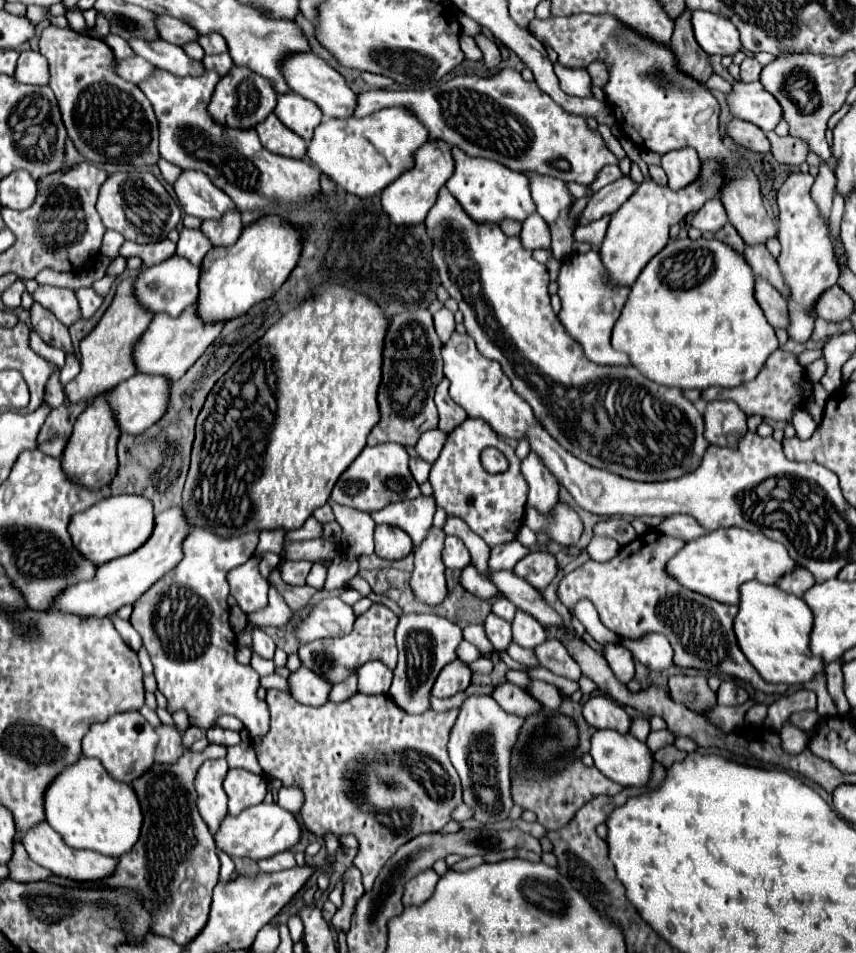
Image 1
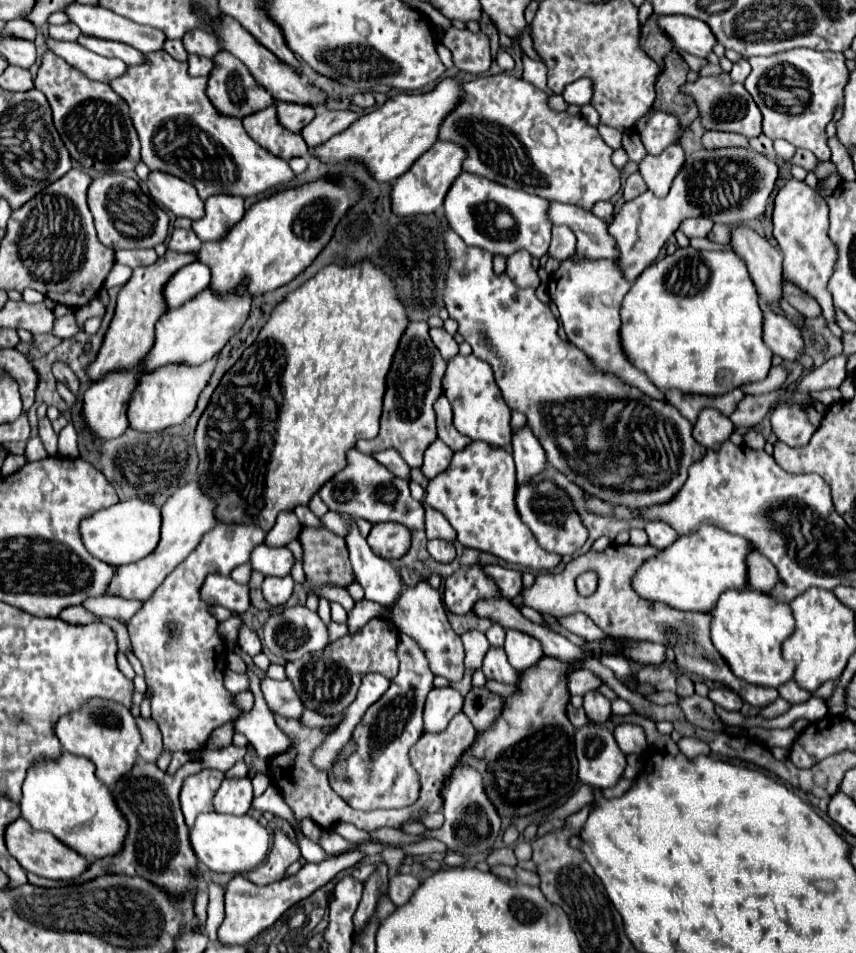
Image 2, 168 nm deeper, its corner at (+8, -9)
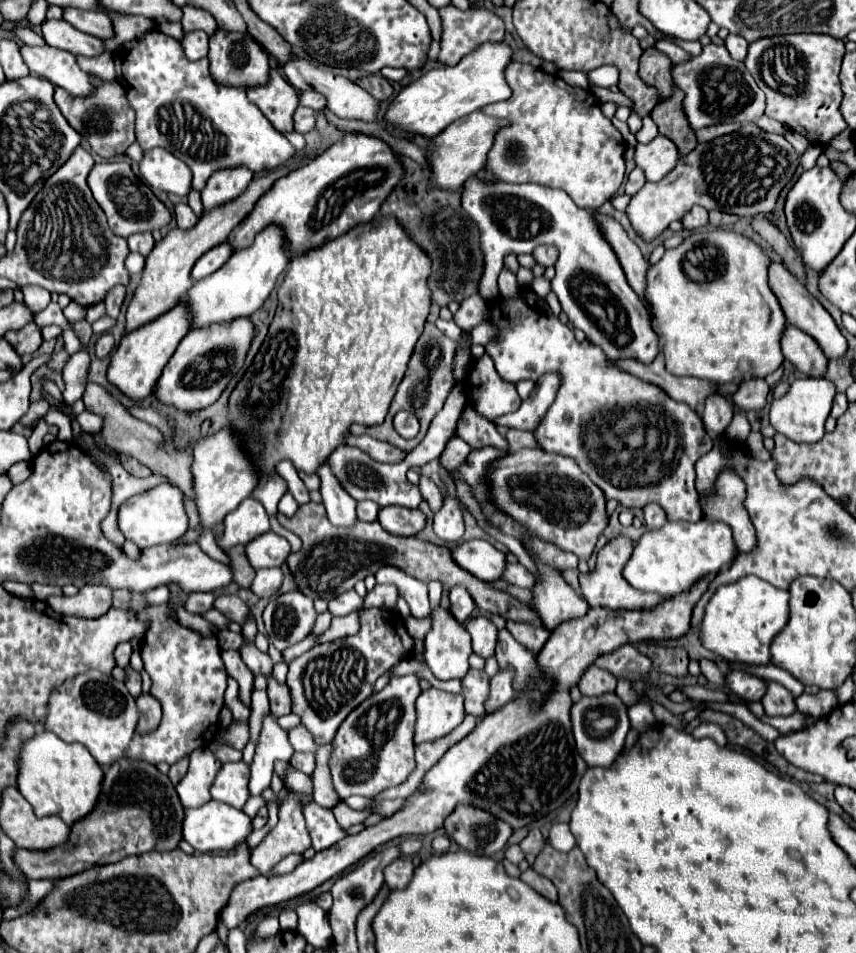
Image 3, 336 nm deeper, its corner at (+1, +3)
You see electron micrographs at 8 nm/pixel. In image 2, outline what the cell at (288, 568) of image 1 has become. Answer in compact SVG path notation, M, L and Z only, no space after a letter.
M284 576L284 578L264 578L264 582L262 582L264 600L270 606L282 606L282 604L286 604L288 598L292 596L292 588L294 588L292 576Z

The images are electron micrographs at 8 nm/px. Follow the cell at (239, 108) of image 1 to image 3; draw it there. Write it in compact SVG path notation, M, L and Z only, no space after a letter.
M217 30L215 36L209 38L209 72L211 78L223 86L263 86L269 82L269 56L267 52L249 36L237 32Z

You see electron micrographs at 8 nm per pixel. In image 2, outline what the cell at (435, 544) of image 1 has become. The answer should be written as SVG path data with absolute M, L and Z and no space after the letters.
M420 582L414 588L406 588L402 592L396 608L392 608L392 622L396 624L396 628L402 634L412 636L412 640L416 640L416 644L420 644L420 648L424 648L424 654L428 656L428 664L430 664L434 676L444 676L446 680L450 680L450 684L462 680L464 646L462 646L460 636L452 630L452 626L446 618L446 610L444 610L438 590L430 588L428 582Z

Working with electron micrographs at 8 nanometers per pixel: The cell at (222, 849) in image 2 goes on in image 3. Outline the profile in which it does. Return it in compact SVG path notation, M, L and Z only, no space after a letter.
M207 802L199 808L187 808L185 820L183 820L183 838L197 850L197 852L233 852L241 842L247 840L247 836L253 832L251 818L233 806L227 806L223 802Z

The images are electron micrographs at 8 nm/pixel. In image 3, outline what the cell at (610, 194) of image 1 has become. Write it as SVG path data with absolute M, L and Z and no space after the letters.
M537 246L533 250L533 256L539 264L543 266L553 266L557 262L557 256L559 256L559 250L555 246Z

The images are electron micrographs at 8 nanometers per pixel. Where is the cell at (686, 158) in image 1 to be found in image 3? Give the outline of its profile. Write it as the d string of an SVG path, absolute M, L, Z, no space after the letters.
M661 134L649 144L637 144L635 148L635 162L645 172L649 182L659 182L661 178L665 178L675 168L677 160L677 146Z

